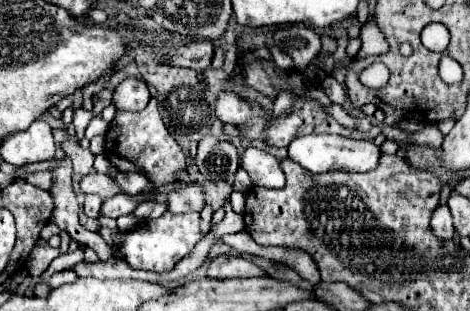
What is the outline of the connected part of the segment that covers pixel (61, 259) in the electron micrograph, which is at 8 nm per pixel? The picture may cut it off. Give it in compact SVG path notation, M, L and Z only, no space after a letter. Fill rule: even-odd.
M78 248L71 253L59 255L51 262L47 270L36 279L36 283L40 283L40 281L47 282L49 277L51 277L55 272L66 270L82 261L84 261L84 250L81 248Z

